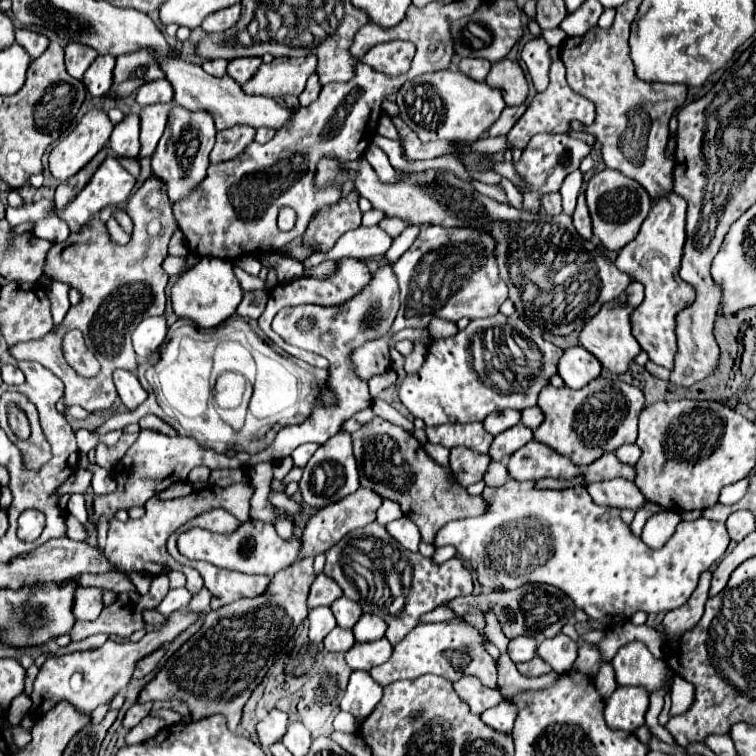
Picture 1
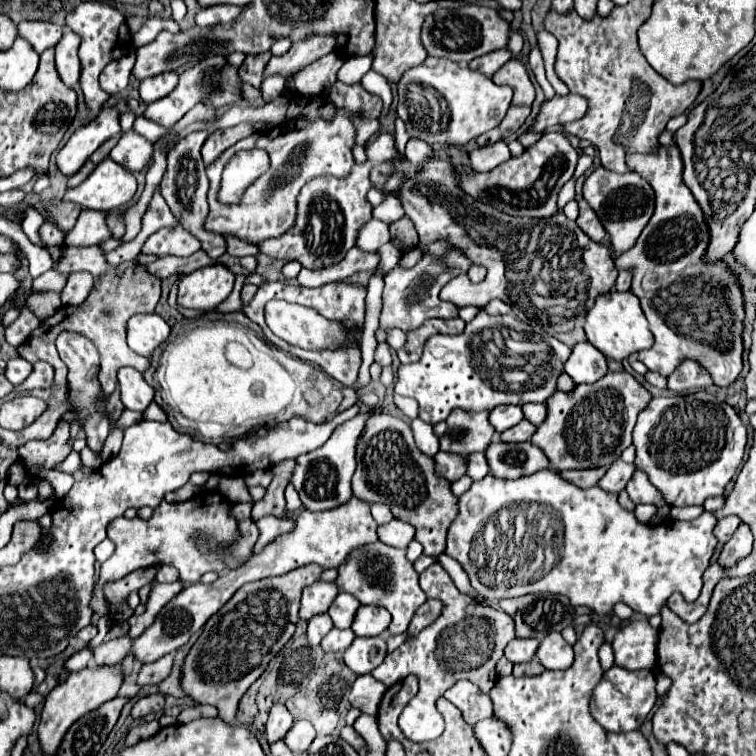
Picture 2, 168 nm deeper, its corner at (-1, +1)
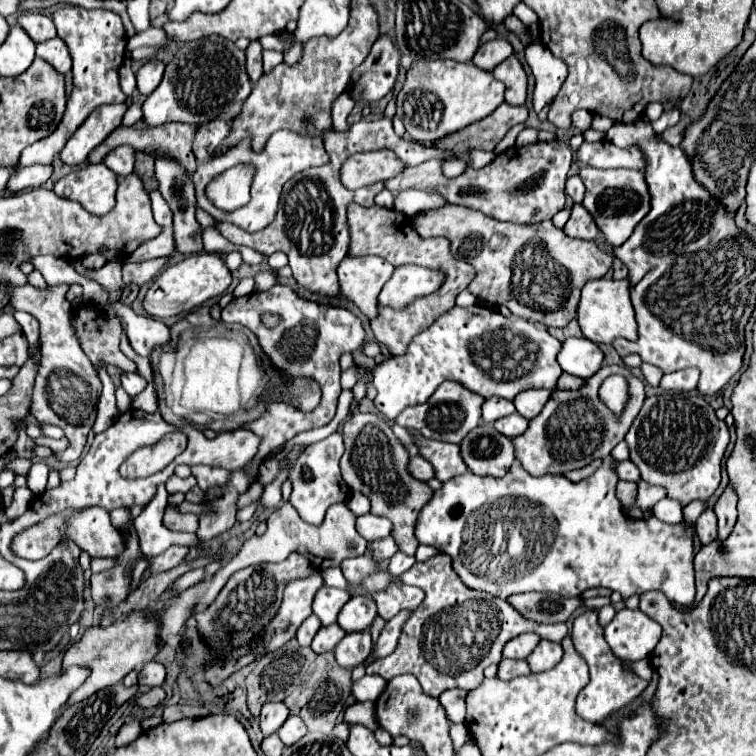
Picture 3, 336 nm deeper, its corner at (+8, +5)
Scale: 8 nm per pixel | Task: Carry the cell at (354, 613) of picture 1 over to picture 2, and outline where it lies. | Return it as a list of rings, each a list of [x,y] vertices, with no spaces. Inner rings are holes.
[[[341,591],[335,597],[335,601],[331,603],[331,607],[329,607],[329,615],[331,615],[335,627],[337,629],[349,629],[351,623],[353,623],[353,619],[355,619],[355,613],[357,613],[359,605],[361,603],[353,595]]]

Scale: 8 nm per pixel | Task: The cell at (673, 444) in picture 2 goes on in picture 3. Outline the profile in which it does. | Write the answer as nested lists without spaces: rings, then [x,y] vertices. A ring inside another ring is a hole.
[[[666,391],[662,395],[648,397],[626,435],[626,443],[630,447],[630,461],[640,467],[642,479],[652,485],[664,487],[668,491],[668,497],[680,501],[682,507],[696,499],[708,501],[708,497],[718,489],[720,463],[728,441],[730,435],[726,423],[716,419],[714,409],[698,391]]]

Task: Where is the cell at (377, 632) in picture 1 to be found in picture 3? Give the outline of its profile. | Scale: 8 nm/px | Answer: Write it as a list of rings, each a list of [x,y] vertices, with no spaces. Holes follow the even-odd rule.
[[[356,595],[356,597],[350,597],[350,601],[340,609],[338,625],[348,633],[364,631],[372,625],[376,615],[378,613],[376,613],[374,599],[364,597],[364,595]]]

